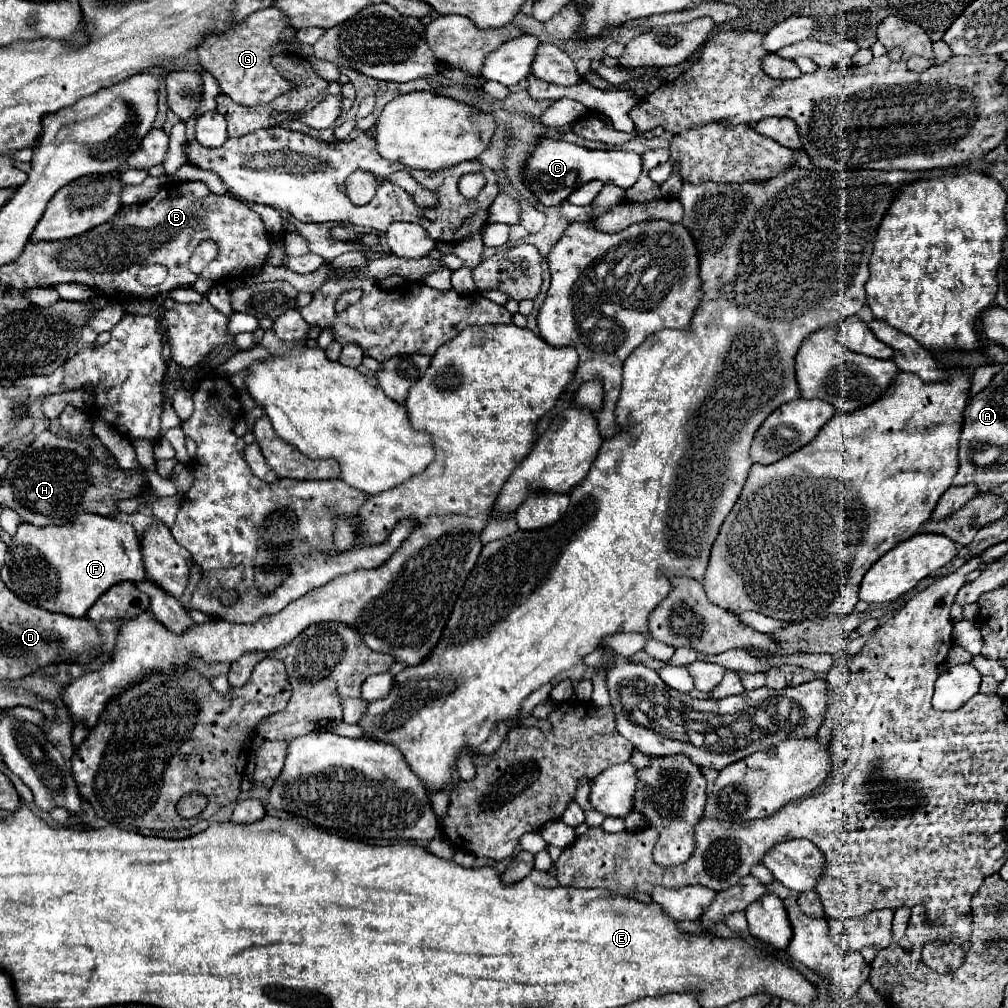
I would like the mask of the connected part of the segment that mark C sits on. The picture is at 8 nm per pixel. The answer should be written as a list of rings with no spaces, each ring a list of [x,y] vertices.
[[[539,138],[529,152],[523,178],[527,188],[539,198],[543,206],[557,206],[569,198],[577,188],[591,180],[601,180],[605,184],[613,184],[619,188],[631,188],[641,174],[641,156],[635,152],[619,152],[619,150],[587,150],[583,146],[555,140],[555,138]]]

